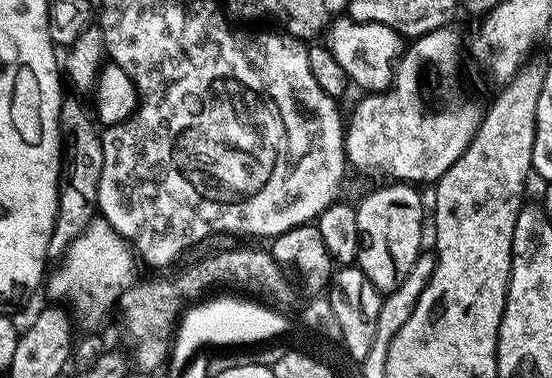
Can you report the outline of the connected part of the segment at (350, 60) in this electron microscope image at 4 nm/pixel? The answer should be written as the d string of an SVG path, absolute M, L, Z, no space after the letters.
M338 18L327 29L327 47L333 51L339 66L347 70L350 81L357 84L365 94L386 92L393 87L397 61L405 51L406 41L391 26L382 24L360 24L348 18Z

